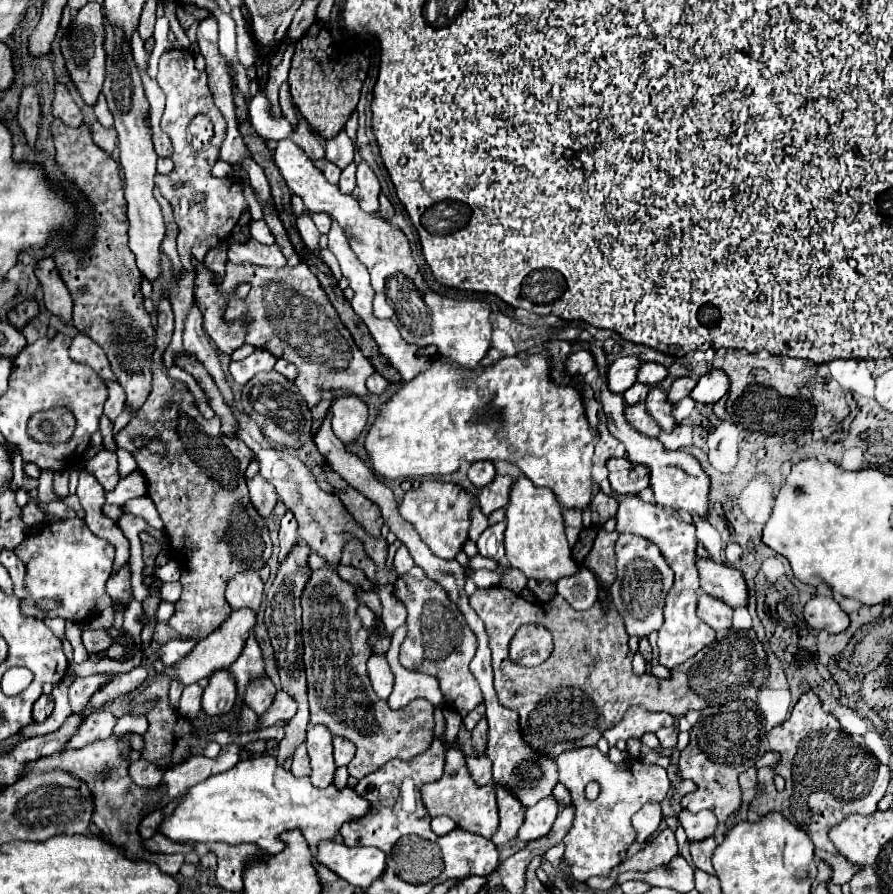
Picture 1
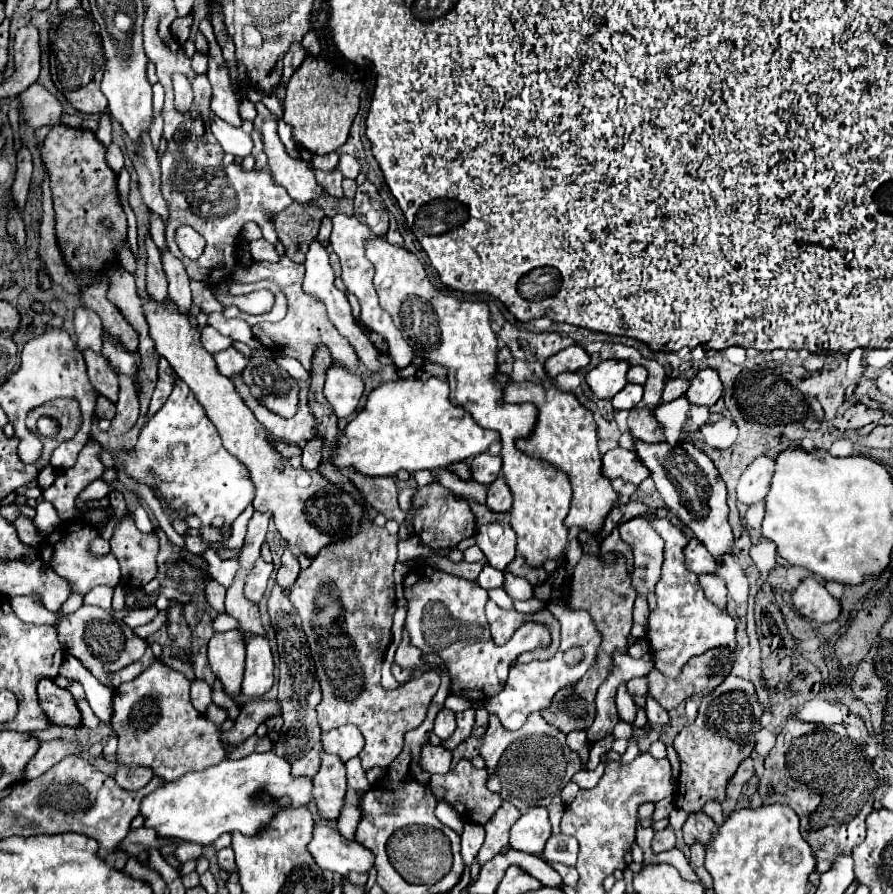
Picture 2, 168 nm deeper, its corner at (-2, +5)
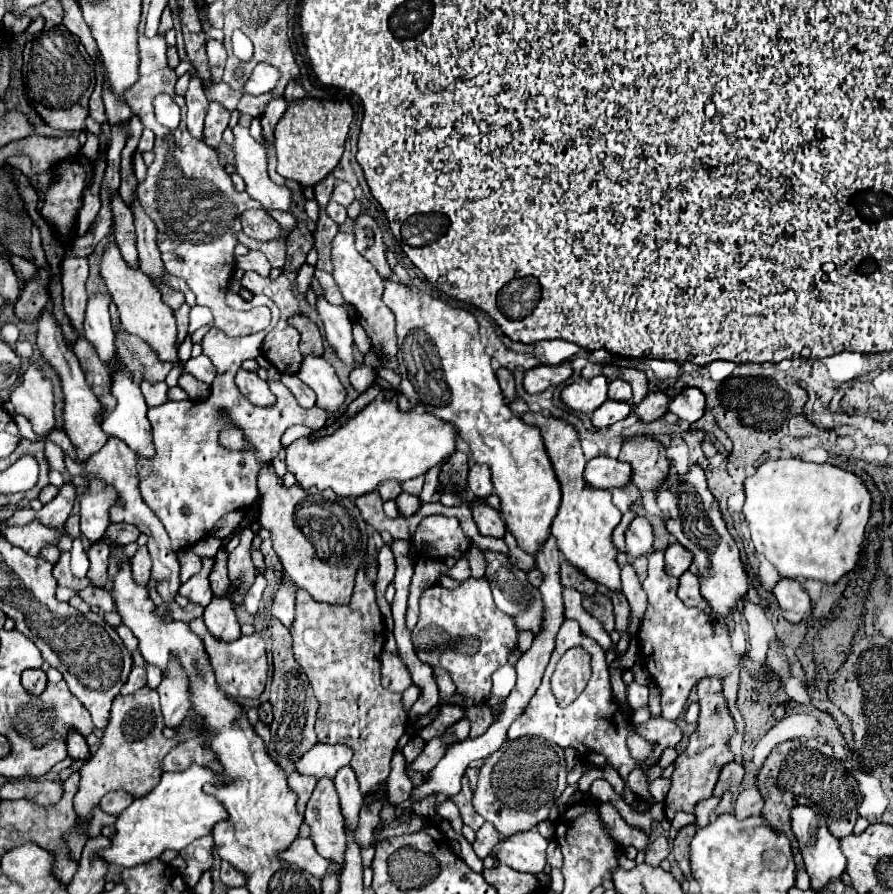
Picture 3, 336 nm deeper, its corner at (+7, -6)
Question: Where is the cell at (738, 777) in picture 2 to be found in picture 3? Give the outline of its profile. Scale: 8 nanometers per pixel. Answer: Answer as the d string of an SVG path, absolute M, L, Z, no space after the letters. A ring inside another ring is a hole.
M730 762L730 764L724 764L722 766L722 772L718 776L718 784L714 788L714 796L722 796L728 788L736 786L742 782L742 776L744 776L744 768L736 762Z

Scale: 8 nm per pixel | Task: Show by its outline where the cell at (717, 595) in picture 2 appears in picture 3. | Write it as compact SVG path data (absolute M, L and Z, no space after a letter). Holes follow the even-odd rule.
M684 572L680 576L680 584L678 584L678 596L684 604L688 606L702 606L704 598L700 594L700 584L698 578L692 572Z

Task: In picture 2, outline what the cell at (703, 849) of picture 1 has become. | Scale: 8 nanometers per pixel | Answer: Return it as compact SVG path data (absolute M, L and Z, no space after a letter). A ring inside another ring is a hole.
M691 813L687 823L683 825L683 839L689 847L695 843L709 845L715 833L717 833L717 825L703 813Z

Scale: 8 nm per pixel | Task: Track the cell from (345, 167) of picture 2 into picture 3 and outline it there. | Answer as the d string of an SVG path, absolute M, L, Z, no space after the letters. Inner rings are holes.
M338 182L334 192L332 192L332 200L342 204L344 208L348 208L354 202L354 190L352 190L352 186L348 182Z

